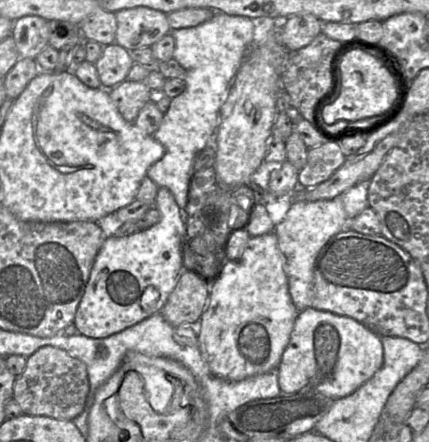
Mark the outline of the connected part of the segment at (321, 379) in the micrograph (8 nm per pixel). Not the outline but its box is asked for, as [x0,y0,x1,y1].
[277,307,383,400]

